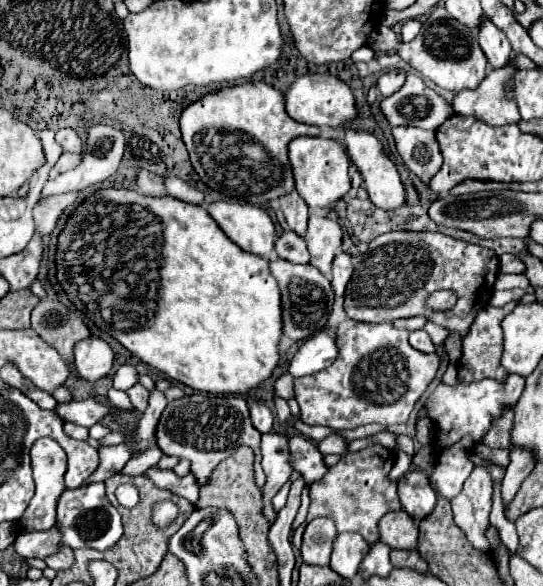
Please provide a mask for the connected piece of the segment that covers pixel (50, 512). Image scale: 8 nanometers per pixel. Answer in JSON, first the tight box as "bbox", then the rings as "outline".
{"bbox":[21,437,67,531],"outline":[[[47,437],[37,439],[31,447],[31,467],[33,467],[33,479],[37,485],[37,493],[33,495],[29,507],[25,509],[25,513],[21,517],[21,529],[23,531],[49,531],[55,523],[57,497],[65,491],[65,485],[63,485],[63,475],[67,469],[65,451],[53,439],[47,439]]]}

